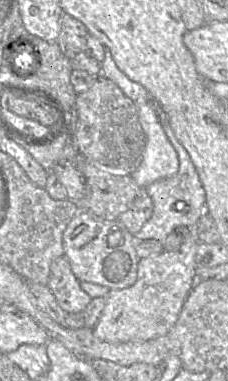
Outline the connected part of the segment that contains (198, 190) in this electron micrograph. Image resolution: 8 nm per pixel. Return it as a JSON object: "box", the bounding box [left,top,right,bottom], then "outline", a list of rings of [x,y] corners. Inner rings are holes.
{"box":[134,111,206,243],"outline":[[[161,111],[160,121],[163,125],[166,136],[177,152],[179,169],[174,176],[157,180],[144,188],[145,194],[152,199],[153,212],[148,221],[143,225],[141,230],[134,235],[134,237],[138,239],[155,239],[163,243],[166,237],[176,228],[194,227],[200,216],[205,212],[206,193],[188,152],[176,138],[166,115]],[[178,201],[185,203],[185,207],[182,208],[181,211],[177,211],[174,208],[174,204]]]}

